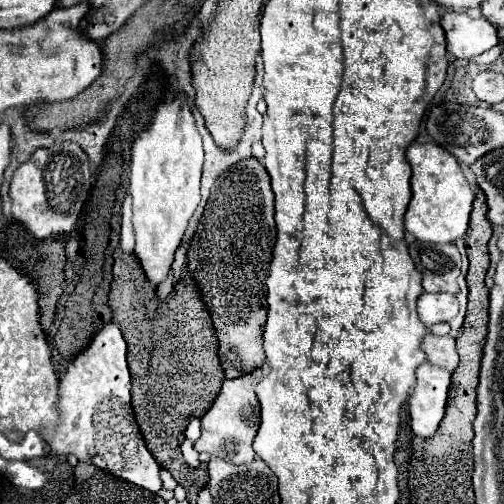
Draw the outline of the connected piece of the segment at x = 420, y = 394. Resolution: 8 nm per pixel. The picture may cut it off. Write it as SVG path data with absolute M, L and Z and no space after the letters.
M424 362L416 370L416 388L408 400L410 424L416 436L430 438L436 434L438 424L444 418L448 400L450 372Z

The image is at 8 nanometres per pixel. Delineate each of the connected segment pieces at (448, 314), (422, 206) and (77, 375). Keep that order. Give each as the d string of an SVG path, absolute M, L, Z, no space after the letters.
M438 292L438 294L420 294L418 302L418 316L426 326L432 326L436 322L450 322L458 314L458 300L454 294Z
M436 142L410 144L406 158L412 166L412 200L404 216L406 230L420 242L456 242L468 230L468 218L474 200L474 190L464 178L462 168L458 166L456 158L448 150L442 150L442 146Z
M106 322L96 332L96 336L86 346L86 350L82 350L68 364L66 374L60 378L60 400L58 400L60 424L56 428L56 434L50 438L48 448L62 456L74 454L80 462L94 464L126 482L142 486L150 492L158 492L162 488L162 480L158 476L160 464L154 460L154 456L146 448L140 428L134 420L134 412L130 404L130 384L132 384L132 378L130 378L130 370L126 364L126 340L114 322Z

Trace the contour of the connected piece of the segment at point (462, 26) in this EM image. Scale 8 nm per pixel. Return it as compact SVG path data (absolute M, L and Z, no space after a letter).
M448 12L440 18L446 34L448 52L454 58L478 56L498 44L496 30L482 18L470 18L466 12Z

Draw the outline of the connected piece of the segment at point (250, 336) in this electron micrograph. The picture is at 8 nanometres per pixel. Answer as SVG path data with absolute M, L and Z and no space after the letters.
M196 116L196 122L206 152L202 170L206 206L187 252L187 267L212 314L226 378L238 378L240 374L250 374L266 360L262 332L268 310L266 278L276 242L274 192L266 168L254 156L228 164L224 152L218 152L214 138L206 130L204 118Z

